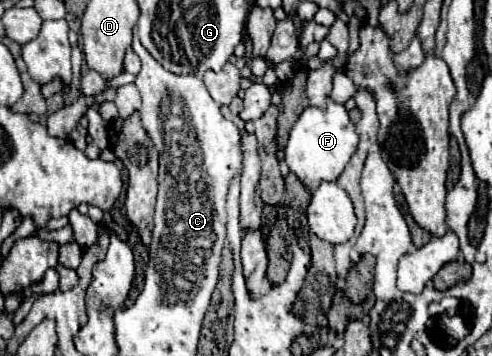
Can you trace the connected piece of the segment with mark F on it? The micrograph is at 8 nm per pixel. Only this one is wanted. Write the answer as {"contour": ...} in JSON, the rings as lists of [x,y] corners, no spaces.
{"contour":[[[328,99],[326,109],[308,107],[294,123],[288,143],[286,143],[286,165],[288,169],[302,181],[308,191],[314,191],[322,181],[336,181],[358,147],[358,133],[354,131],[354,123],[350,121],[344,105]]]}

